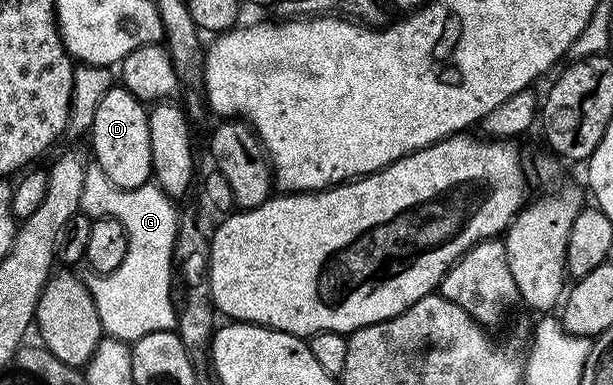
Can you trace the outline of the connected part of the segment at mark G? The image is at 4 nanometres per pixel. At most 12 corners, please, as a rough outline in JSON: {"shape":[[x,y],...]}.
{"shape":[[86,166],[80,212],[115,217],[126,253],[92,276],[104,334],[170,328],[181,221],[154,182],[121,189]]}

